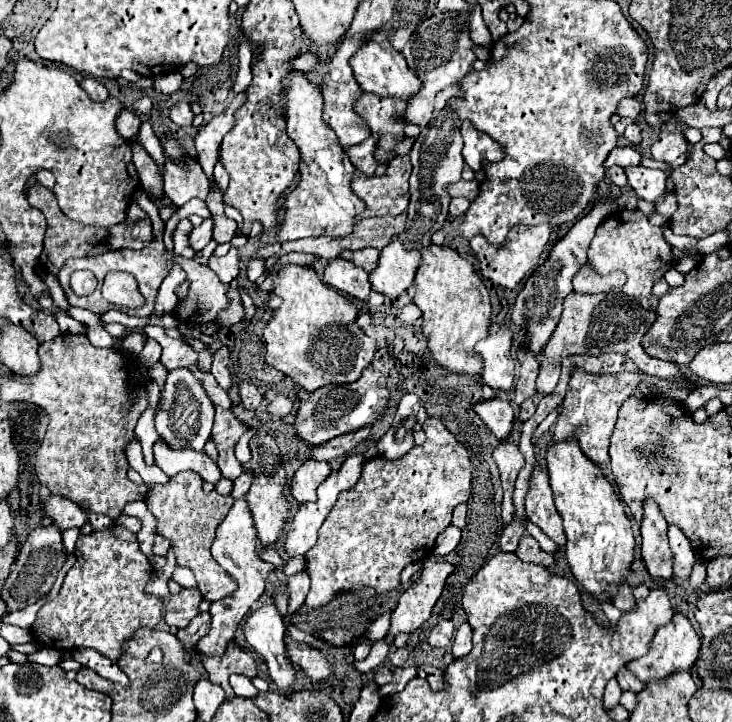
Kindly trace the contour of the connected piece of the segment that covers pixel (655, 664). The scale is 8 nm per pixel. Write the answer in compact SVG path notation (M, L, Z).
M675 612L671 624L667 624L667 626L663 626L655 632L655 636L649 644L649 652L645 656L631 661L629 668L643 682L663 680L663 678L675 674L677 670L693 670L695 660L699 658L699 648L701 648L701 642L699 642L699 636L697 636L695 628L691 626L691 622L685 616Z

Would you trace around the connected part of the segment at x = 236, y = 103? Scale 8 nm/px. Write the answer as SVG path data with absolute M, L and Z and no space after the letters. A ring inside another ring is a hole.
M237 94L233 100L231 100L231 106L215 116L205 128L199 130L199 134L195 136L195 148L198 153L197 160L201 164L206 176L210 182L214 181L214 166L218 161L219 149L221 146L221 140L225 136L227 130L233 128L233 112L241 106L245 94Z

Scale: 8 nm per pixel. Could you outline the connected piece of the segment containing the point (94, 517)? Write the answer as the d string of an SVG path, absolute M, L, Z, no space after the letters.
M78 502L77 504L79 504L81 508L83 508L83 511L87 514L87 517L89 518L89 523L93 528L101 530L111 525L112 519L110 519L108 516L105 516L103 514L91 513L87 505L83 504L83 502Z

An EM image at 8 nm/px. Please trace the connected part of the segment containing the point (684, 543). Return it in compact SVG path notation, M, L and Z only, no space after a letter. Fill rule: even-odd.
M669 526L669 546L671 546L671 552L675 556L675 576L679 580L689 580L691 576L691 570L693 570L693 564L695 564L695 552L693 552L693 546L689 542L689 538L677 528L677 526Z

